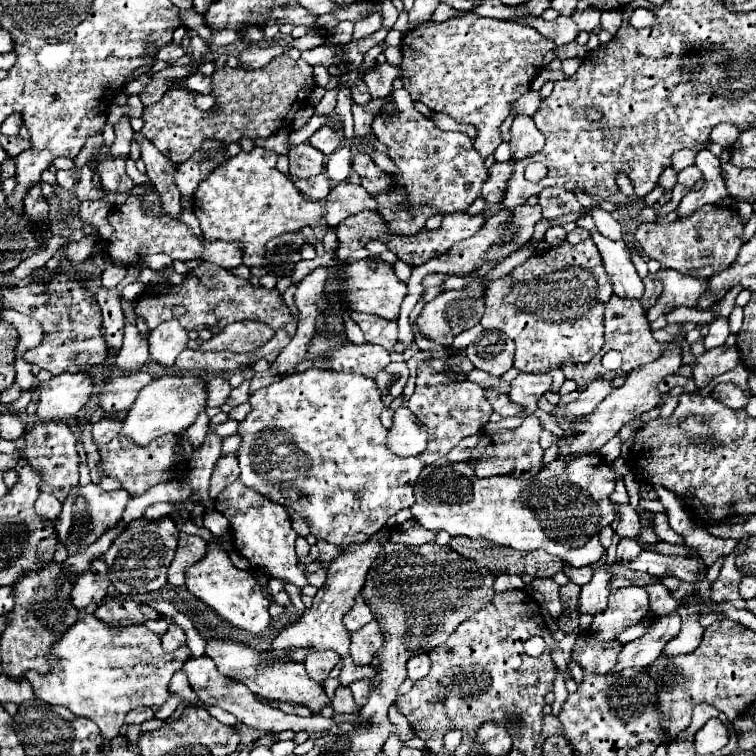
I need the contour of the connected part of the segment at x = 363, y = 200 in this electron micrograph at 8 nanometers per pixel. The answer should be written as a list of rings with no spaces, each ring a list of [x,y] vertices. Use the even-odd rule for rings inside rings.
[[[340,182],[334,186],[326,198],[326,224],[338,226],[348,216],[360,214],[364,210],[376,212],[376,198],[368,194],[362,186],[354,186],[350,182]]]

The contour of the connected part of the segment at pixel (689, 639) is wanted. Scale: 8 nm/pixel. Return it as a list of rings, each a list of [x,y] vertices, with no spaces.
[[[684,598],[680,602],[678,612],[682,618],[682,630],[676,638],[672,638],[664,646],[662,656],[668,656],[668,658],[680,656],[680,654],[692,654],[700,646],[702,632],[704,632],[704,628],[698,624],[698,612],[696,612],[696,606],[692,606],[692,598]]]

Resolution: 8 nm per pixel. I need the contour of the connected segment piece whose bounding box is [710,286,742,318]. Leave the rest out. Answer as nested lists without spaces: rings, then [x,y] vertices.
[[[740,286],[732,288],[732,290],[730,290],[730,294],[726,294],[726,296],[724,296],[724,300],[722,300],[722,302],[718,302],[718,306],[714,306],[710,312],[712,312],[714,316],[728,318],[728,316],[730,316],[730,312],[732,312],[732,308],[734,308],[734,298],[736,298],[736,294],[738,294],[740,290],[742,290]]]

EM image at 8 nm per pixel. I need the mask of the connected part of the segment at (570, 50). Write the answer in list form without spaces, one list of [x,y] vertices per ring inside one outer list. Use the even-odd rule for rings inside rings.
[[[570,42],[570,44],[564,44],[564,46],[558,46],[556,48],[558,52],[558,58],[584,58],[584,52],[588,52],[588,46],[582,46],[578,42]]]

